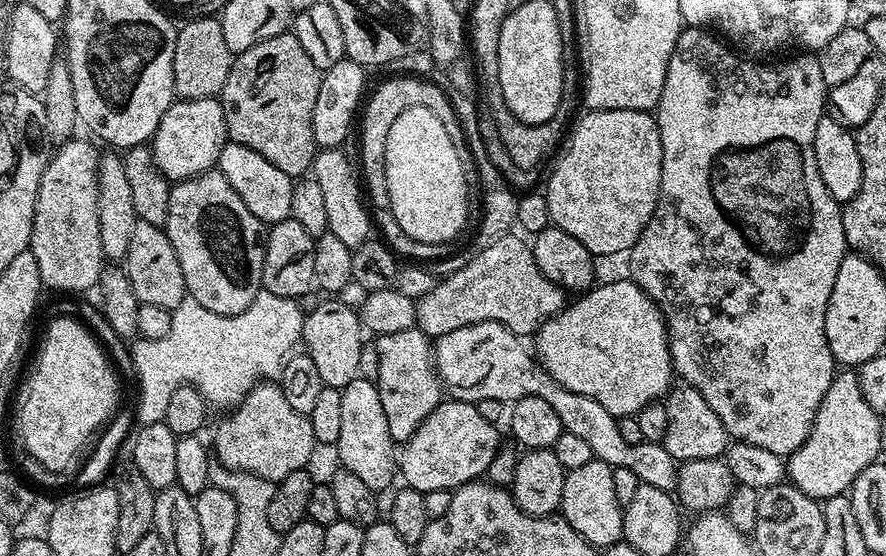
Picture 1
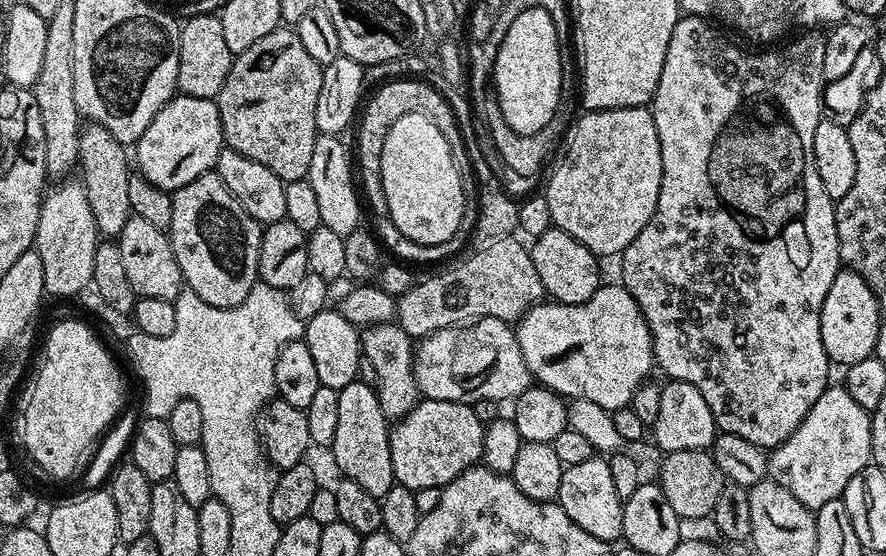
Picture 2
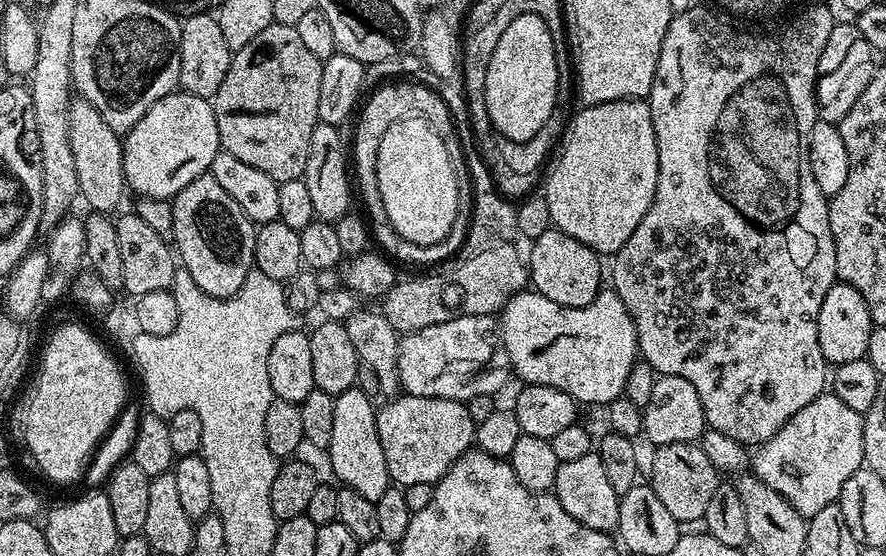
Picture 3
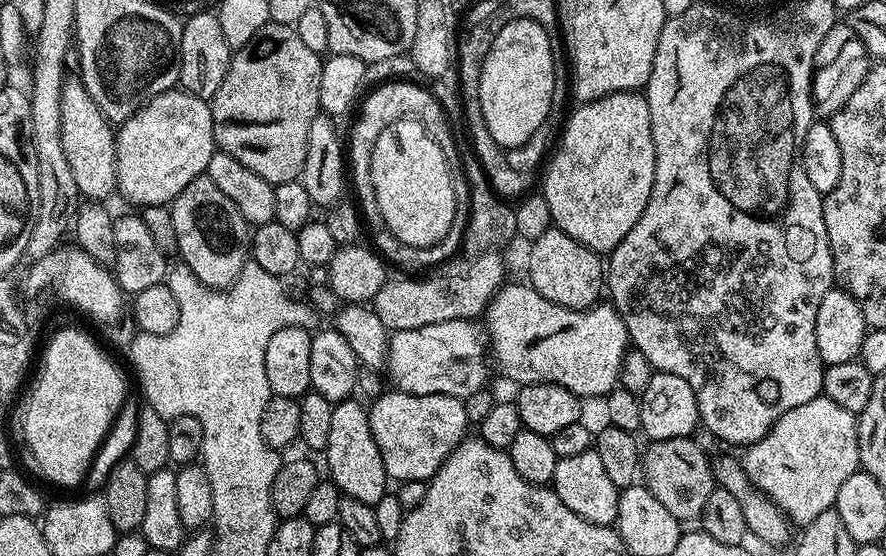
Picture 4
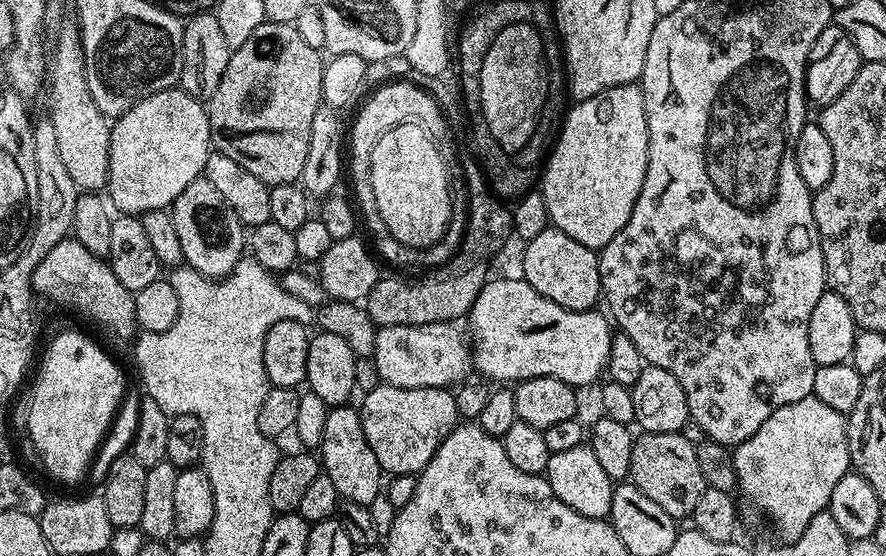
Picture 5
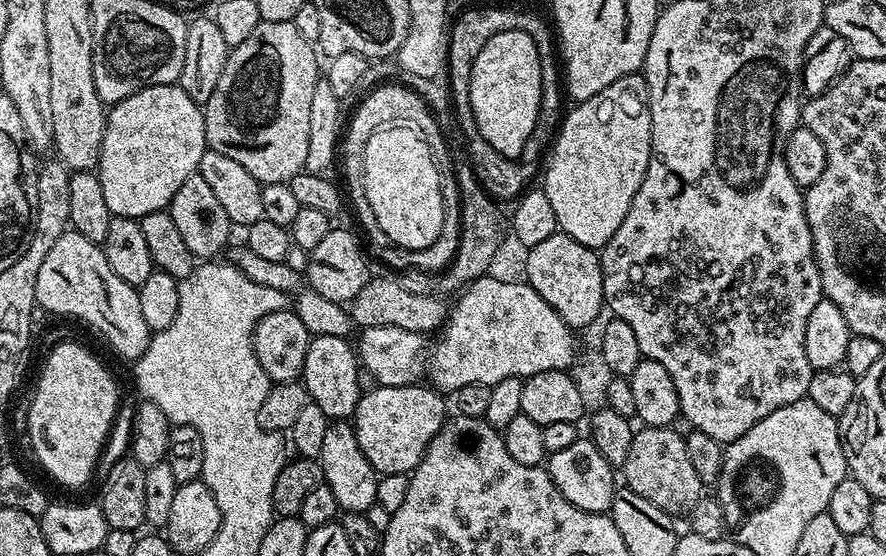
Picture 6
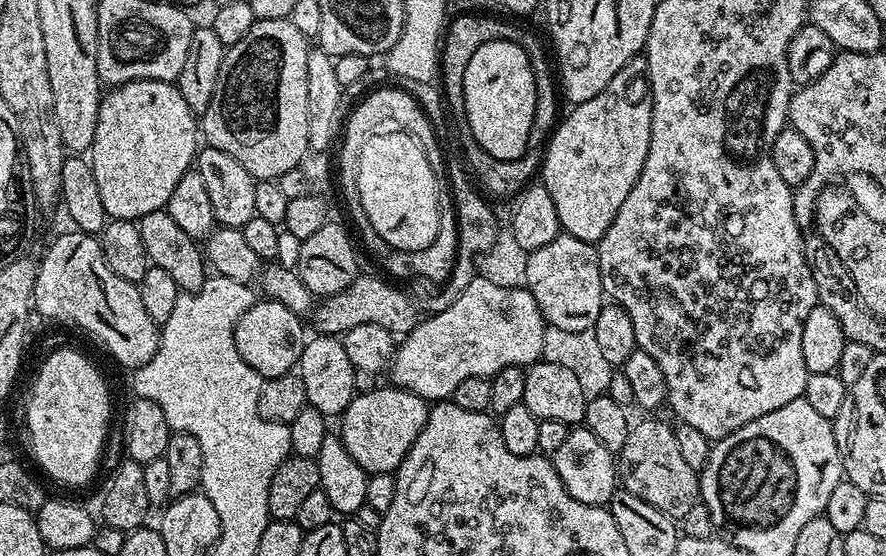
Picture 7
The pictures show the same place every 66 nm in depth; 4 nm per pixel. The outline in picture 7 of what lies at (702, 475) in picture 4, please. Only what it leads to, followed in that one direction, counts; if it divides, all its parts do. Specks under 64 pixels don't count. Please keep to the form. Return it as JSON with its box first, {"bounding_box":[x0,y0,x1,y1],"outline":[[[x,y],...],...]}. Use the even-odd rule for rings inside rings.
{"bounding_box":[618,418,701,518],"outline":[[[644,418],[641,424],[632,424],[632,433],[626,438],[626,446],[618,454],[618,480],[623,491],[650,502],[662,514],[683,518],[693,506],[701,503],[700,477],[682,458],[673,425],[663,424],[656,418]]]}

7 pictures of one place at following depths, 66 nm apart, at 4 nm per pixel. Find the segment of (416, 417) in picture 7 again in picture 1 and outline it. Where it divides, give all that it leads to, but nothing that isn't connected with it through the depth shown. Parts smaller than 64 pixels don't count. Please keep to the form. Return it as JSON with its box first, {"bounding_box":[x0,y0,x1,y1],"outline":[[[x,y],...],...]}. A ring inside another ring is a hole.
{"bounding_box":[398,398,502,493],"outline":[[[451,398],[441,399],[440,405],[432,411],[414,430],[409,440],[403,441],[398,452],[398,472],[407,487],[426,493],[430,490],[455,490],[472,480],[479,480],[485,475],[490,462],[502,447],[501,429],[495,424],[486,422],[482,414],[478,414],[475,403],[468,403]]]}

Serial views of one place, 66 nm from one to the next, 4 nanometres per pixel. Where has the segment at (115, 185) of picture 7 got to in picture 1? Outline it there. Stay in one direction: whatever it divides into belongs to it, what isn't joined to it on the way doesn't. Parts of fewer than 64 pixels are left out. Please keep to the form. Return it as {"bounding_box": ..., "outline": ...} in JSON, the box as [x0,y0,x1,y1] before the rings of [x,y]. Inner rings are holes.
{"bounding_box":[150,99,228,182],"outline":[[[177,99],[168,107],[166,114],[162,114],[162,122],[158,122],[158,130],[152,135],[150,147],[158,170],[162,170],[168,181],[179,182],[199,172],[215,169],[216,159],[220,157],[222,146],[227,140],[228,131],[219,99]]]}

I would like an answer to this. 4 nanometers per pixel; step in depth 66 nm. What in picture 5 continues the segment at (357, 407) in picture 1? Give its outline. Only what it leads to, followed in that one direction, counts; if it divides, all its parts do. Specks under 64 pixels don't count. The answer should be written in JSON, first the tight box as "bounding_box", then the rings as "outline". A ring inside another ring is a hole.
{"bounding_box":[318,406,382,504],"outline":[[[332,406],[326,414],[326,431],[318,449],[318,459],[323,475],[334,482],[341,501],[349,504],[369,504],[382,494],[382,473],[370,442],[366,442],[366,430],[362,430],[362,418],[352,406]]]}

